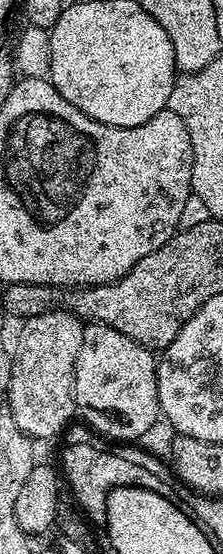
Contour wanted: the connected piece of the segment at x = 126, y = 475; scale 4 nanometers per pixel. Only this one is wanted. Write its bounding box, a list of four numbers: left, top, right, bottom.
[59,431,183,521]

